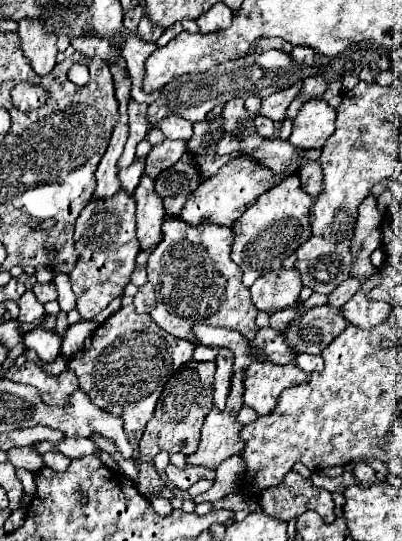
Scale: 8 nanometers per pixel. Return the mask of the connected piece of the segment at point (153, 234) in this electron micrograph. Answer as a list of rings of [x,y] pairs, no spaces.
[[[142,175],[136,191],[134,191],[138,209],[136,209],[136,225],[138,225],[138,241],[140,247],[152,247],[162,239],[162,217],[164,205],[162,199],[154,191],[154,179]]]

